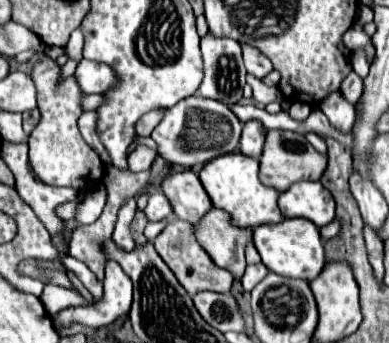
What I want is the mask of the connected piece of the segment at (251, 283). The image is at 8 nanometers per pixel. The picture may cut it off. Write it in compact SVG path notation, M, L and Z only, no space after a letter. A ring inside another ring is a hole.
M258 263L258 265L248 265L248 267L246 267L246 273L244 273L244 277L242 277L242 287L244 287L246 291L252 291L266 275L268 275L268 269L266 269L262 263Z

